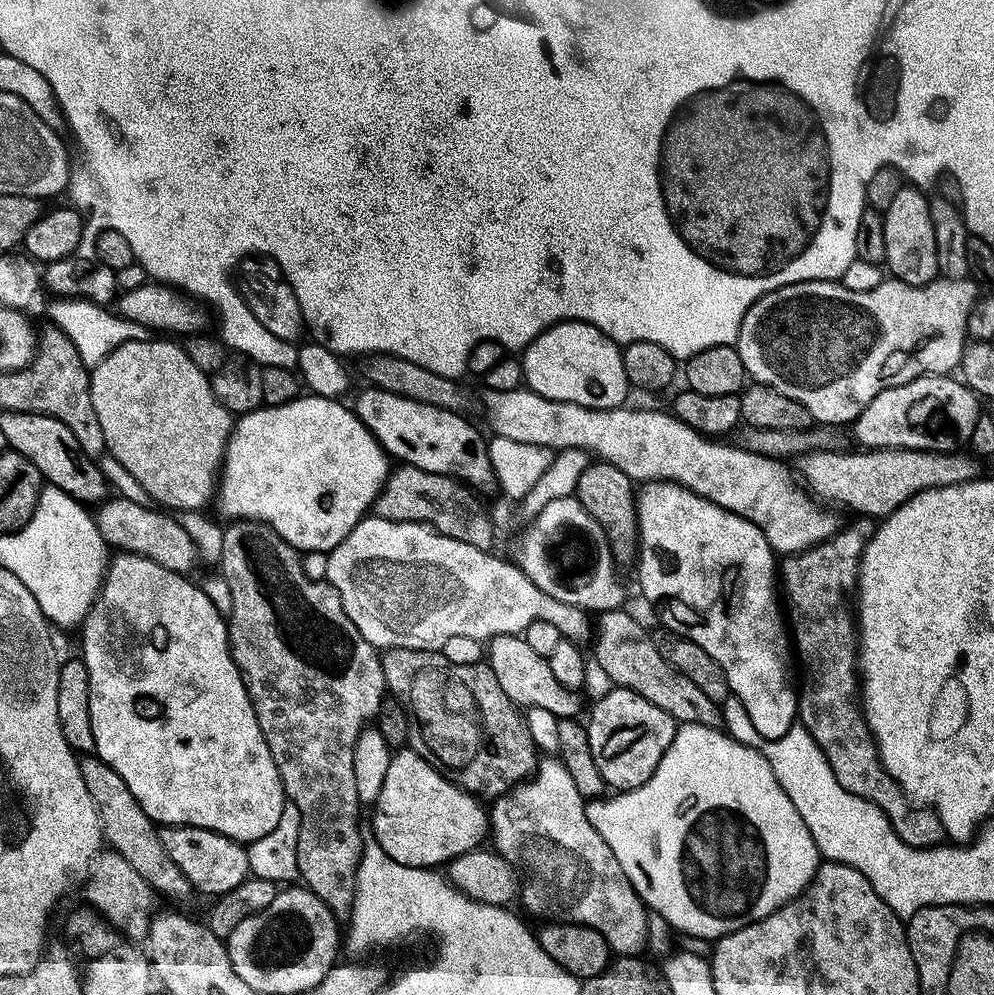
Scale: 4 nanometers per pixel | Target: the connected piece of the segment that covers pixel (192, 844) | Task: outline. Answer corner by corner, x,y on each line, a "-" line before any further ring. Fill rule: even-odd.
166,824
160,828
160,837
174,866
186,874
186,882
190,882
192,889
204,896
222,897
250,875
247,847
229,836
189,824

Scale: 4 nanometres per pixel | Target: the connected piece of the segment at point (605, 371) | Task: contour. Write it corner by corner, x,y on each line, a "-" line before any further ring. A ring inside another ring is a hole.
563,320
553,328
547,328
529,342
522,352
524,366
524,384
532,391
542,394
542,398
550,398
558,402
574,402
587,408
618,408
625,403
630,393
630,385
626,378
624,353
621,345
617,344
602,330
593,324
581,320

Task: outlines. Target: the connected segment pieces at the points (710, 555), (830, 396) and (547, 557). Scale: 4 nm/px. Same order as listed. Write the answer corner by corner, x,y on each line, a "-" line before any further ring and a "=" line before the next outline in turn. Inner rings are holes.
658,480
649,483
645,488
648,489
639,493
636,502
636,517
640,527
638,565
640,564
641,594
656,607
656,612
660,615
659,623
663,627
667,628
669,632
676,632
679,636
690,638
690,642
698,642
699,644
704,644
706,640
704,637
704,604
712,604
712,644
710,643
710,651
714,662
718,662
718,666
722,666
722,670
726,674
729,693
737,696
742,702
742,706
746,706
746,714
750,714
750,722
754,722
754,730
758,730
758,734
762,734
762,738
767,740
782,738
782,734
786,734
792,729
792,725
797,723
798,720
798,688
794,680
792,684
792,676
788,673
788,663
791,660
793,663
794,660
794,648
790,643
790,628
786,623
785,613
782,611
781,597
778,595
777,553
772,551
769,544
764,543
762,530
758,526
754,526
754,522
750,522
706,498
694,494
680,484
674,484
671,480
-
752,544
758,544
760,553
756,553
756,548
=
885,278
881,284
874,286
872,290
866,291
852,291
841,281
807,280
804,283
787,284
786,287
780,287
770,294
764,295
755,304
751,304
742,318
742,326
740,327
740,333
736,336
734,347
736,347
742,358
745,373
755,383
765,384
774,390
782,390
782,394
794,398
794,402
802,402
802,406
806,406
806,410
810,410
812,419
817,425
851,425
860,417
862,410
866,410
866,406
870,402
874,402
874,398
878,398
878,394
882,394
882,390
905,384
919,376
942,376
955,373
960,367
960,359
964,353
966,337
968,336
970,310
976,304
977,299
978,291
976,292
976,284
972,281
972,278
962,280
937,278
931,280
928,284
923,284
920,288
910,286
906,282
895,278
=
575,495
566,498
558,498
550,502
537,516
531,517
528,529
520,540
520,560
518,566
546,594
552,598
558,598
560,602
566,602
570,606
578,606
589,614
603,614
617,611
624,600
624,588
616,577
618,565
608,545
608,535
582,510
582,506
576,500

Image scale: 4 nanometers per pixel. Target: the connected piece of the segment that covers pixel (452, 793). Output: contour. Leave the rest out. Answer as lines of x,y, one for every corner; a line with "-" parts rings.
407,746
393,751
382,790
371,812
371,835
378,846
394,862
411,868
439,869
448,861
481,847
485,843
484,835
490,832
490,816
485,805
472,793
450,783
430,762

